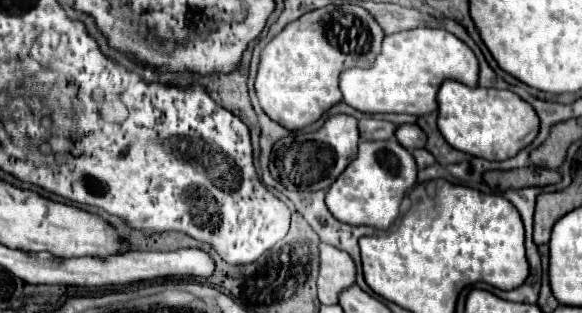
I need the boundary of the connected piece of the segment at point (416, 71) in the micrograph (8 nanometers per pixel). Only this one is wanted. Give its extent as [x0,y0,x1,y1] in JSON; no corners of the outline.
[340,28,478,116]

